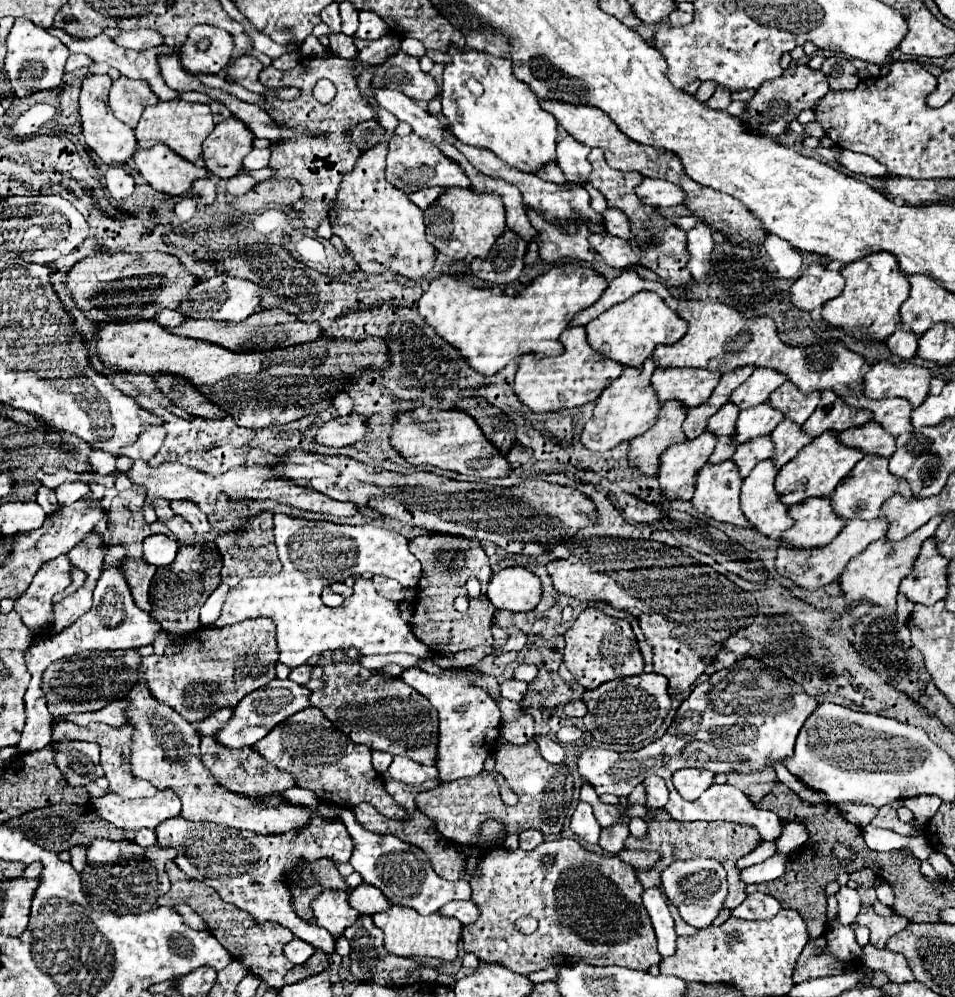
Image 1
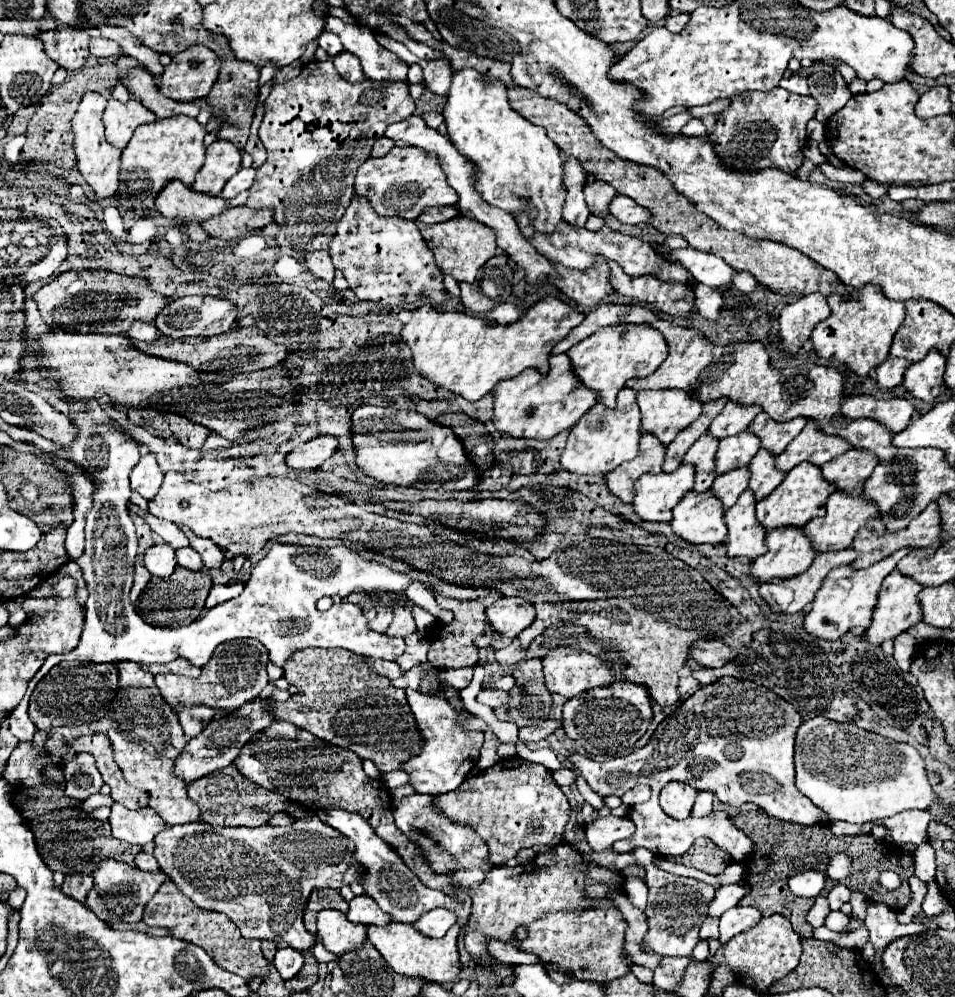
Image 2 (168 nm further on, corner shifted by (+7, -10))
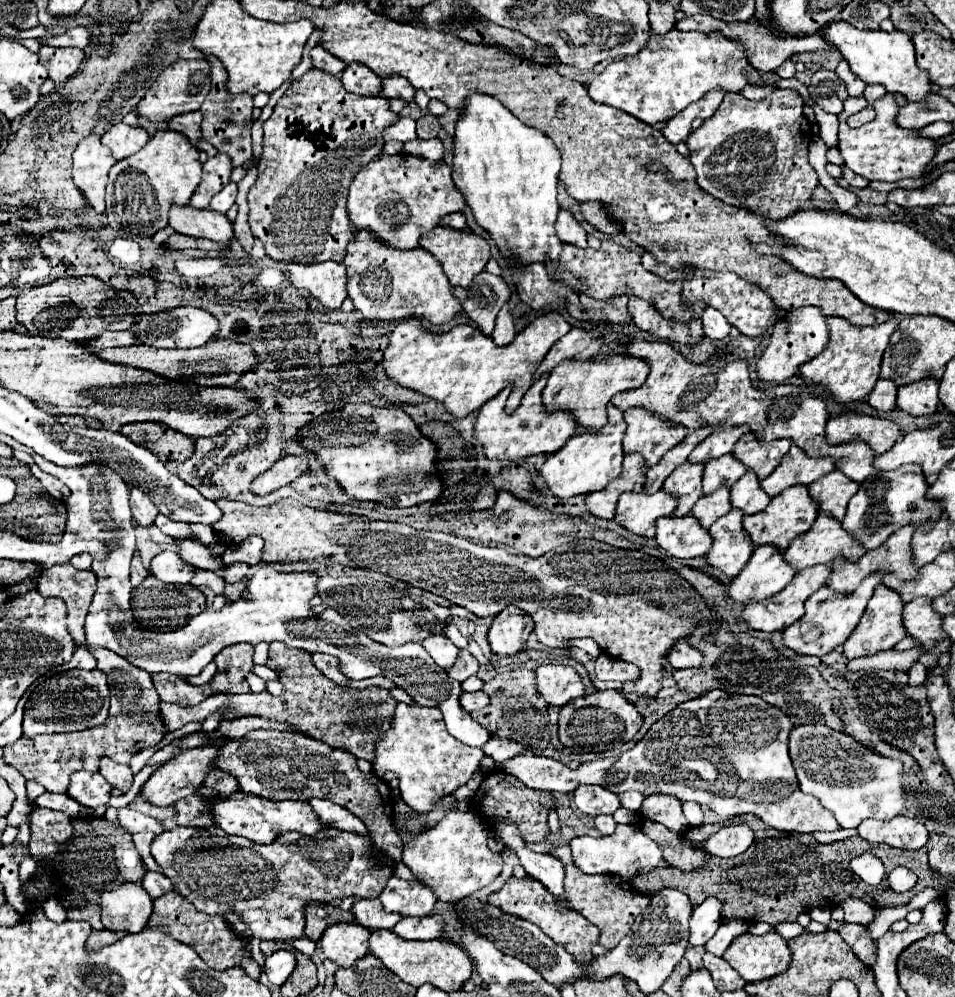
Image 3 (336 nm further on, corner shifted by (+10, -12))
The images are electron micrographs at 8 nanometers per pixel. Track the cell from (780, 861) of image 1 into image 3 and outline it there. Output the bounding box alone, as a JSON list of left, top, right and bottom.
[688,898,720,946]

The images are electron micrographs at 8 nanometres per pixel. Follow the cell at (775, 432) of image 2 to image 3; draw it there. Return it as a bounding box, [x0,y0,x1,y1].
[732,434,792,480]

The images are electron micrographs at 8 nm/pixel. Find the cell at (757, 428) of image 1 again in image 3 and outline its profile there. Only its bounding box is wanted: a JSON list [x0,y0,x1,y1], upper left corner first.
[702,454,746,496]

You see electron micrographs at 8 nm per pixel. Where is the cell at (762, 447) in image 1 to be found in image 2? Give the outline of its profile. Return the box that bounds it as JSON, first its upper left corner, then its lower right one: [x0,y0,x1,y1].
[711,466,751,508]

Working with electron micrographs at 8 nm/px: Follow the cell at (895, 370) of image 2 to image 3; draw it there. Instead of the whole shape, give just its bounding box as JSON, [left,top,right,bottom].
[868,378,896,412]

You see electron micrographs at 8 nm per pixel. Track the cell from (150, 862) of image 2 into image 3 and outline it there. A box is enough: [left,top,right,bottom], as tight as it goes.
[142,872,174,900]

